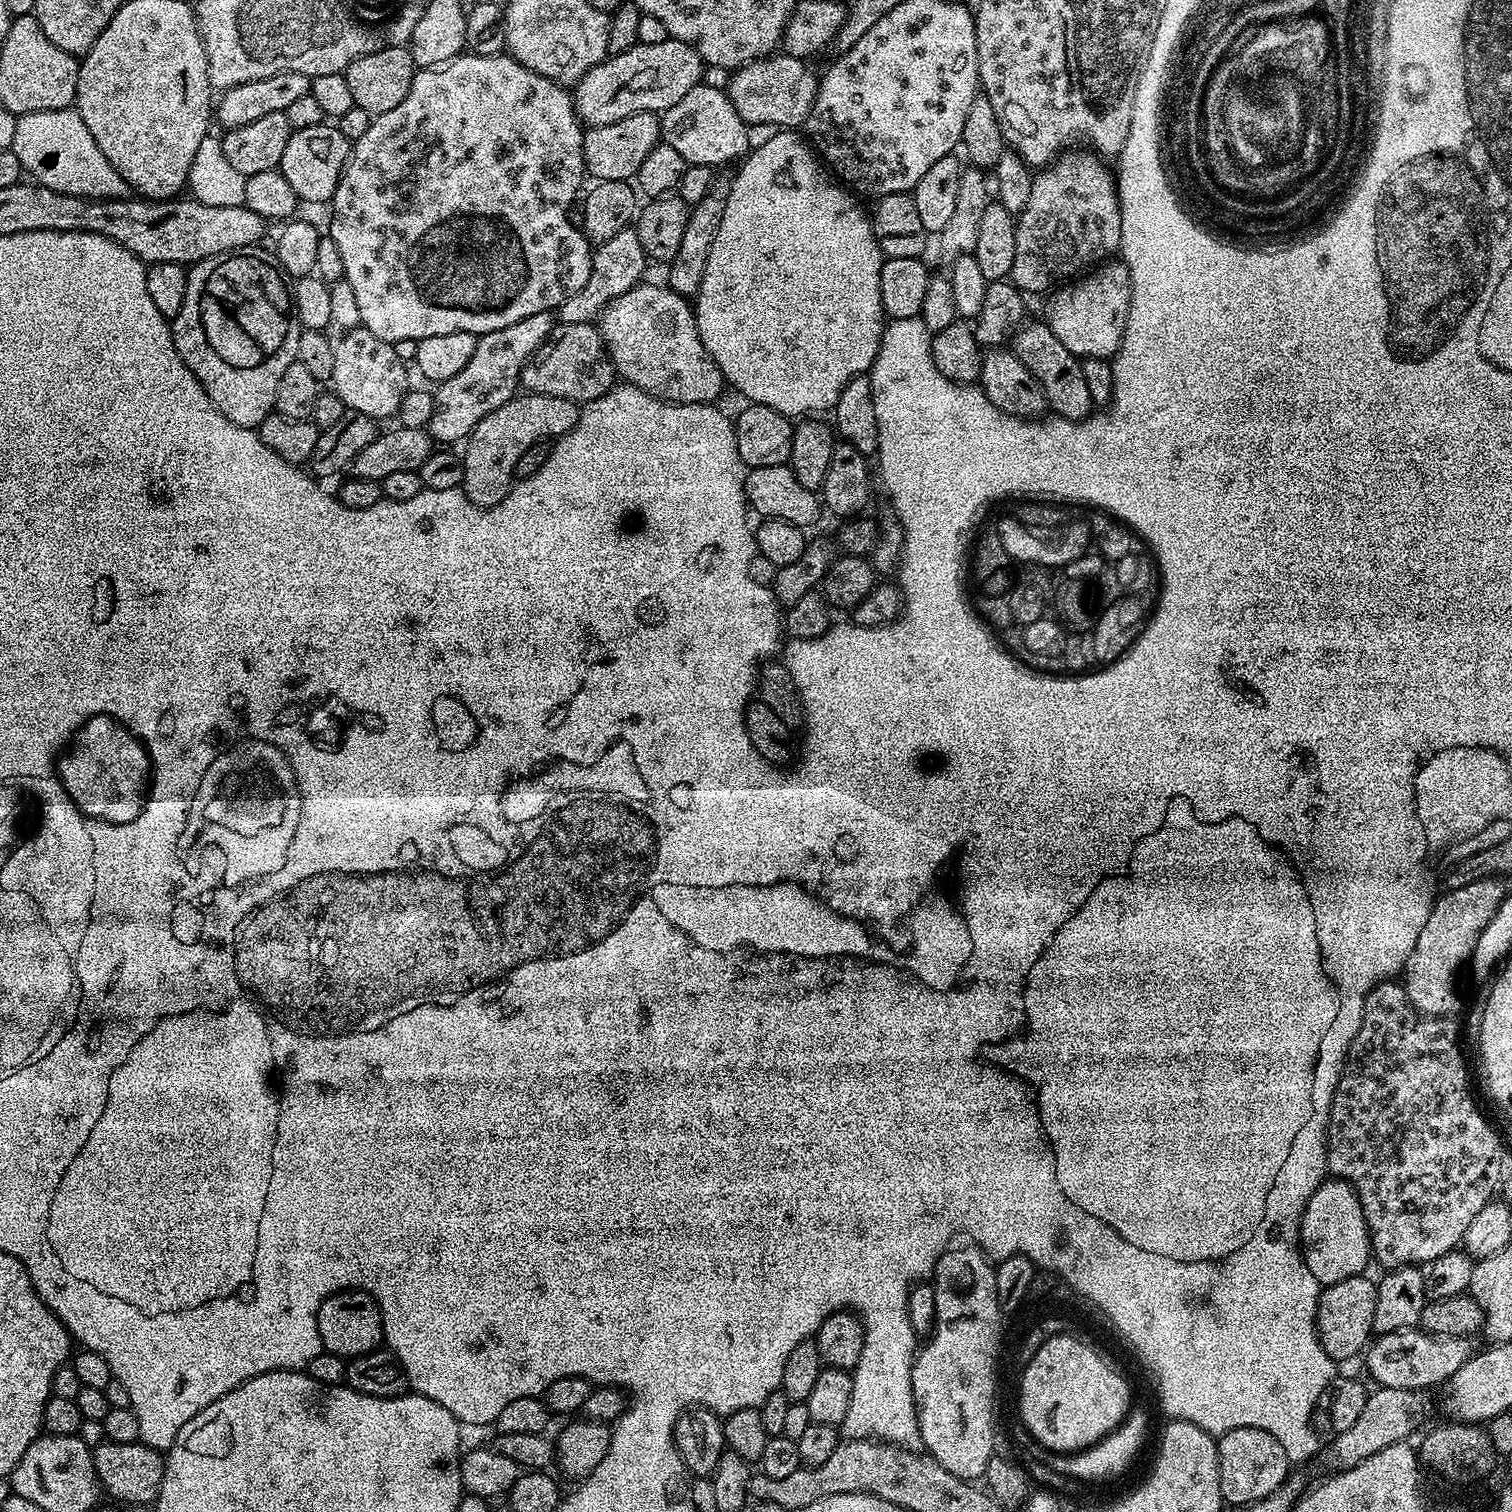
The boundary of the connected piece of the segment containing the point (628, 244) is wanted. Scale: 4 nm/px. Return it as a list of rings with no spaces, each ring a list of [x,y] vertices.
[[[626,227],[618,234],[614,234],[614,238],[610,238],[605,244],[595,245],[590,266],[590,278],[586,278],[586,286],[582,286],[582,290],[578,290],[578,294],[566,298],[566,302],[560,304],[559,323],[593,323],[608,307],[611,300],[626,294],[626,290],[630,290],[645,279],[644,264],[646,265],[646,257],[642,250],[642,242],[638,242],[635,227]]]

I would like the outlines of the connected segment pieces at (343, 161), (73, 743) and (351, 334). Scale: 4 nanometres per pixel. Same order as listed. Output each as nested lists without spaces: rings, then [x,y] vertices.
[[[325,122],[318,126],[306,126],[306,130],[295,130],[290,142],[286,142],[278,170],[286,182],[290,182],[297,201],[327,205],[348,163],[350,142],[340,133],[339,127],[332,125],[331,128],[330,124]]]
[[[89,716],[83,728],[72,737],[66,751],[59,757],[58,775],[64,781],[65,790],[70,793],[73,802],[80,805],[85,816],[103,820],[105,824],[134,822],[144,807],[146,789],[150,784],[148,751],[135,734],[129,732],[123,724],[118,724],[112,716]]]
[[[363,326],[345,331],[341,336],[344,337],[338,340],[334,354],[331,391],[342,398],[345,409],[371,416],[377,422],[383,422],[387,416],[395,417],[410,387],[405,360],[394,354],[389,341],[370,334]]]

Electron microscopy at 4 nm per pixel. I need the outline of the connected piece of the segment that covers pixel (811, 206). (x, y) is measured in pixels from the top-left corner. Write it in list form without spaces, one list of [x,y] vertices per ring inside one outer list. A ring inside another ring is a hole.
[[[776,130],[773,133],[769,140],[762,141],[757,148],[755,145],[743,157],[740,165],[744,165],[732,176],[726,210],[722,210],[722,226],[718,226],[714,246],[710,246],[710,254],[706,258],[706,274],[702,274],[702,286],[694,297],[694,311],[698,334],[702,338],[702,346],[706,346],[706,354],[710,354],[718,370],[722,370],[725,381],[731,387],[733,384],[745,396],[745,401],[765,404],[770,406],[770,410],[778,410],[789,418],[808,418],[813,414],[824,414],[820,412],[831,413],[838,402],[838,394],[846,390],[846,382],[872,371],[872,363],[876,360],[886,327],[880,293],[880,275],[886,257],[880,251],[880,244],[872,229],[871,215],[866,208],[864,212],[863,206],[859,204],[861,201],[847,187],[841,186],[829,175],[809,141],[796,130]]]

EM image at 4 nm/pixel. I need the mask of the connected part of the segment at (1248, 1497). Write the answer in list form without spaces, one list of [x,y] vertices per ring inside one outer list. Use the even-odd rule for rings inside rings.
[[[1235,1428],[1219,1437],[1216,1449],[1225,1505],[1243,1506],[1258,1502],[1274,1494],[1290,1475],[1290,1461],[1282,1442],[1278,1442],[1274,1434],[1266,1434],[1266,1430]]]

